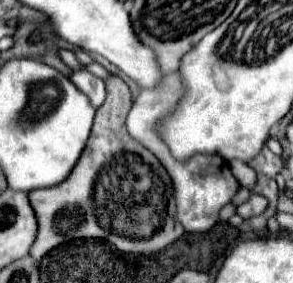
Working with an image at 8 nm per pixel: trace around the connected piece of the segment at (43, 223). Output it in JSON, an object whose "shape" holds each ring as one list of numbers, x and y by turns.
{"shape":[[111,75,107,81,107,99,97,109,91,137,71,175,47,189,29,193,31,205,39,219,39,235,29,255,39,261,53,247,71,239,105,239,121,253,151,255,175,243,183,233,183,225,175,215,175,195,169,173,163,163,125,129,125,117,133,105,133,97,125,81]]}

